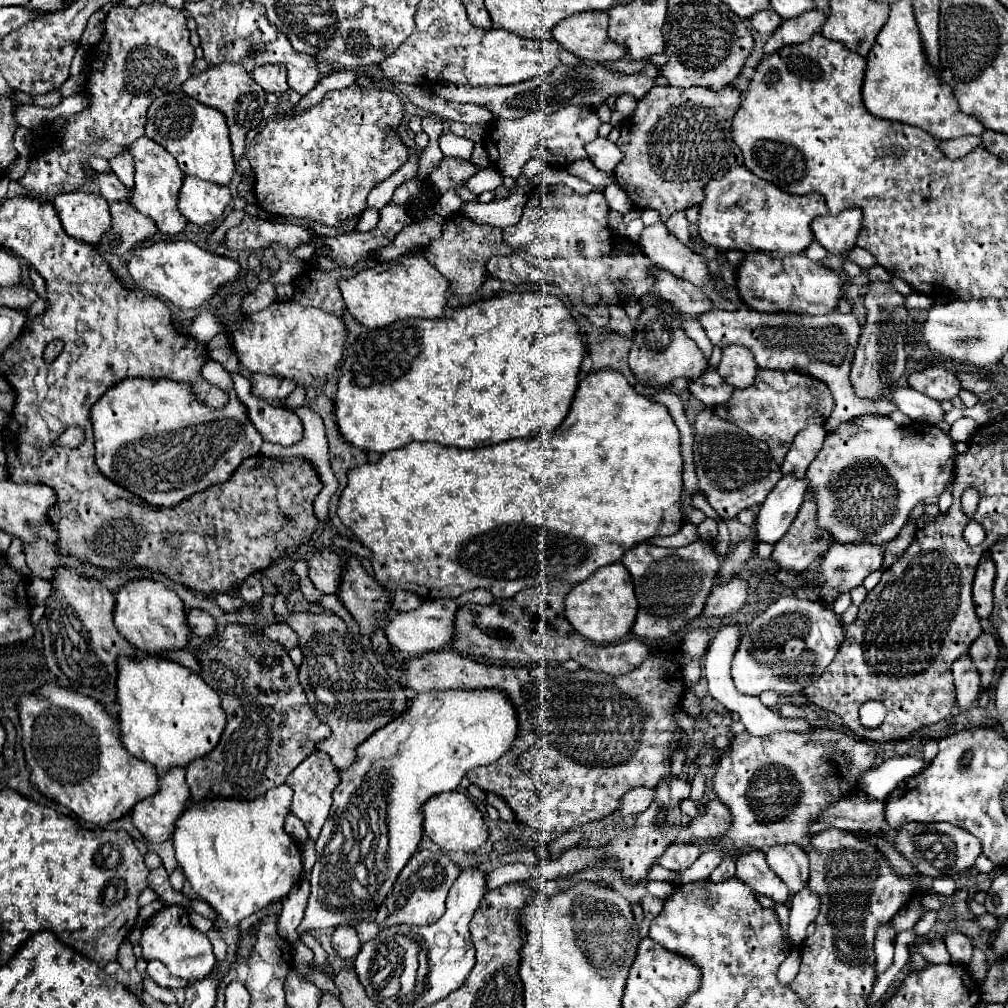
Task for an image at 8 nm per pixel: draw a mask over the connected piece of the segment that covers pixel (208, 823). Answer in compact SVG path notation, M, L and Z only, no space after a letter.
M284 783L266 791L266 795L254 801L212 797L194 803L192 799L188 799L186 811L176 821L172 839L174 839L178 865L182 867L194 893L206 903L210 903L212 909L228 925L238 925L242 919L254 915L256 911L270 905L272 901L286 897L292 885L300 881L302 875L300 849L294 849L294 841L284 831L284 821L292 807L292 795L294 791Z

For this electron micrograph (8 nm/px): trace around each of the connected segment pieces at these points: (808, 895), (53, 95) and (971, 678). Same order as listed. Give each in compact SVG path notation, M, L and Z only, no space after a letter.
M804 887L790 899L790 939L794 946L800 946L806 939L810 921L816 919L820 899L814 891Z
M54 89L44 95L34 95L32 99L34 99L34 105L38 107L58 107L64 101L64 97L60 95L60 89Z
M962 655L962 659L956 659L952 673L954 673L956 695L958 695L958 709L968 711L982 689L978 683L978 673L974 671L974 665L970 663L970 655Z

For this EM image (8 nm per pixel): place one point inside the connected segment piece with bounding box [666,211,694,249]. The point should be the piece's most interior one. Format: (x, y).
(678, 225)

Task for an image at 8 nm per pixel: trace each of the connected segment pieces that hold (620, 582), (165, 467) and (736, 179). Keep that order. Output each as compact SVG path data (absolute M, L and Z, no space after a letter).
M622 563L600 567L586 581L574 585L564 599L564 617L568 619L568 623L582 637L594 643L612 643L622 639L634 623L636 609L638 609L638 603L634 597L634 585L626 567L622 567Z
M210 359L204 367L206 375L212 385L228 393L230 401L224 409L214 411L200 405L190 387L170 379L124 379L110 387L90 411L100 473L150 505L174 507L182 499L230 479L244 459L258 455L262 435L246 417L246 407L240 403L228 371Z
M734 165L722 179L714 179L704 189L706 197L700 203L698 237L716 249L740 249L740 251L764 251L776 259L802 253L814 233L810 221L820 215L828 215L828 207L820 193L790 195L776 185L758 179L744 165Z

